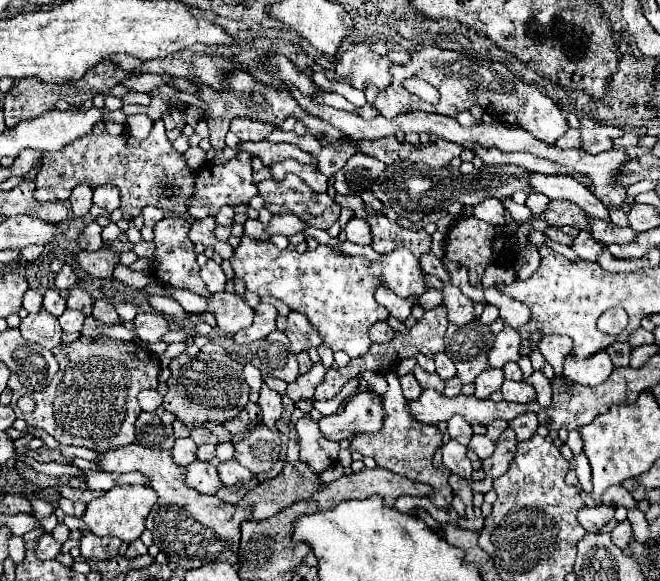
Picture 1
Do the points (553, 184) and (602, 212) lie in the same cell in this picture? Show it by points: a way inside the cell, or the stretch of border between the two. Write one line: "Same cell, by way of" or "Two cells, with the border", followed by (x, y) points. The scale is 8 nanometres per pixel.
Same cell, by way of (597, 210)

